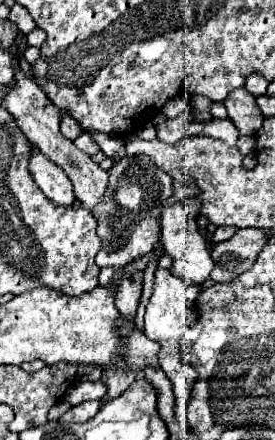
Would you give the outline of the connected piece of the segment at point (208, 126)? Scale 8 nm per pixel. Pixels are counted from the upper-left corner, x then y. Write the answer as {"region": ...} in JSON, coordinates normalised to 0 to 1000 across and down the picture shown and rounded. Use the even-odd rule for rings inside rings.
{"region":[[[698,275],[684,289],[676,289],[676,307],[756,307],[771,316],[800,316],[815,320],[822,330],[858,330],[858,320],[873,316],[873,302],[865,293],[851,289],[844,275],[764,275],[764,280],[720,280],[720,275]]]}

